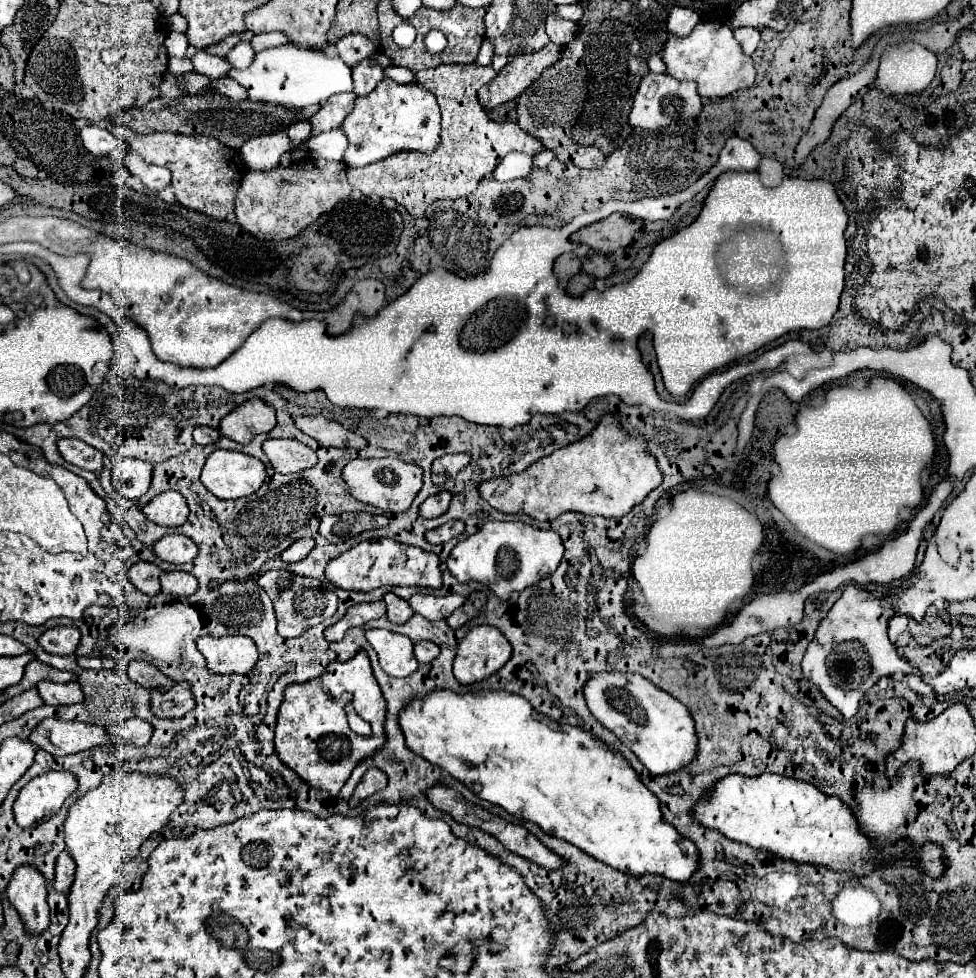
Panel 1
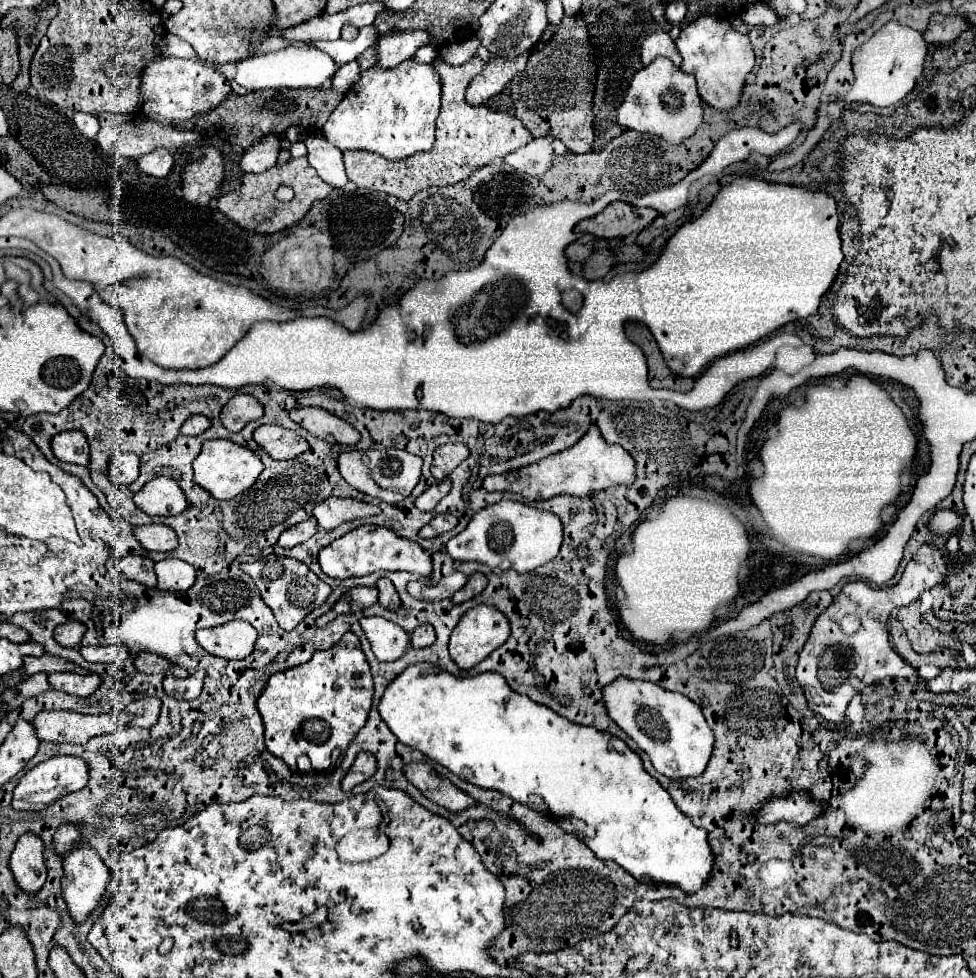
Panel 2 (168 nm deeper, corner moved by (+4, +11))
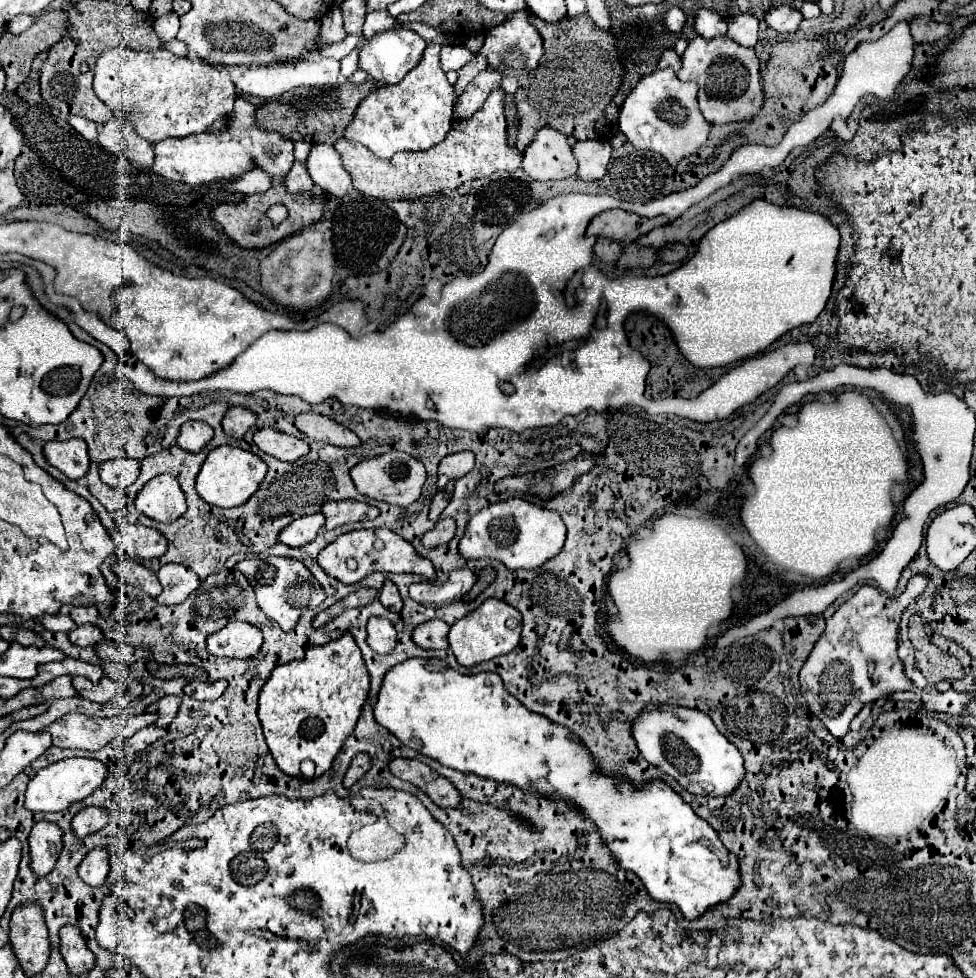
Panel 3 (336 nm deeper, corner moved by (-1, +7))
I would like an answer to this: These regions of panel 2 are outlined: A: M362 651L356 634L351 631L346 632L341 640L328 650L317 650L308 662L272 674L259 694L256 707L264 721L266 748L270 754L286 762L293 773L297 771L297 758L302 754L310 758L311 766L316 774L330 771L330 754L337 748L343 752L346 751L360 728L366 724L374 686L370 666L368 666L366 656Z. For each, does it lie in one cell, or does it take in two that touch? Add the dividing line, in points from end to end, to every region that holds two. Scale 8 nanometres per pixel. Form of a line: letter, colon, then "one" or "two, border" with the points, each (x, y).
A: one

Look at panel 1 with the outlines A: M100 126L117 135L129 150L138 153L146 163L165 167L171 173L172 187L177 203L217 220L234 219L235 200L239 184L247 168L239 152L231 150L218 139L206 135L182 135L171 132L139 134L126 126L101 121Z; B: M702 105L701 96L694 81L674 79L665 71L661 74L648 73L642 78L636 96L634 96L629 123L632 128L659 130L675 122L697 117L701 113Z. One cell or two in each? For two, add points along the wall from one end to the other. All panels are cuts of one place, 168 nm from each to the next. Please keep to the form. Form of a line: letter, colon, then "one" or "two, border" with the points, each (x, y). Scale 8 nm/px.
A: one
B: one

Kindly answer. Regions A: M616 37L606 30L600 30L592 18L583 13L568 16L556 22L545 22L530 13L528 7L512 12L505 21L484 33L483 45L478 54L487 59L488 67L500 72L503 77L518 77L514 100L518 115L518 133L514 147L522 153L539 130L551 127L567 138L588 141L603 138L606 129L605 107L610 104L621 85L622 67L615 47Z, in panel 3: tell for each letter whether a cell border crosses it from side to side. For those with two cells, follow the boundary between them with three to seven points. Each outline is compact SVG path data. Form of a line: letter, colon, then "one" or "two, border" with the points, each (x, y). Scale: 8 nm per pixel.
A: two, border (531, 14), (528, 19), (542, 40), (543, 52), (535, 66), (527, 73), (518, 77)

